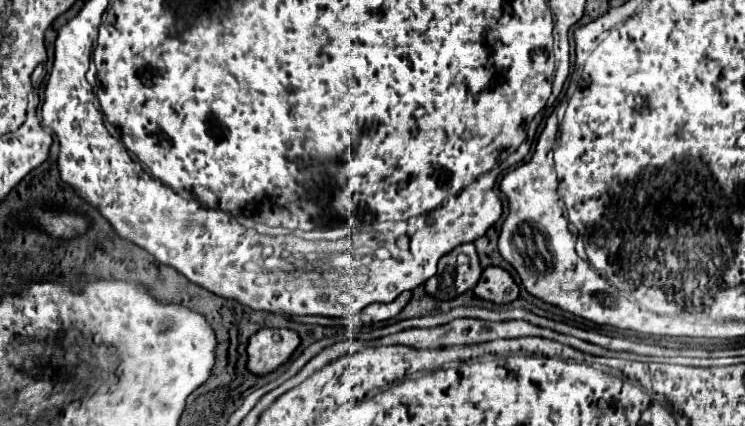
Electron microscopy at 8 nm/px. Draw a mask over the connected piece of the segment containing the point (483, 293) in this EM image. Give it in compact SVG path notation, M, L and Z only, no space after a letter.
M490 266L482 272L480 282L474 288L474 294L482 300L494 302L494 304L510 304L512 300L518 298L518 286L512 280L512 276L498 268L498 266Z

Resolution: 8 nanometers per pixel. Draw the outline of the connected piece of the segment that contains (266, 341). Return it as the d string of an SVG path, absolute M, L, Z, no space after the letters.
M264 328L248 342L248 370L256 376L266 376L290 360L300 338L292 330Z

